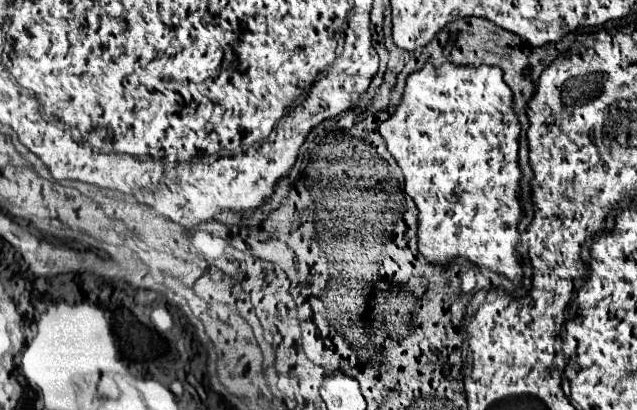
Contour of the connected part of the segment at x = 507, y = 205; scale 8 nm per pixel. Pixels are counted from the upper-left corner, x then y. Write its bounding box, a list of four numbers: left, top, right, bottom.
[379,64,523,286]

